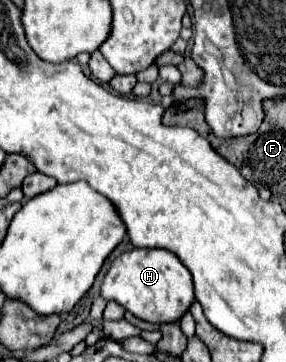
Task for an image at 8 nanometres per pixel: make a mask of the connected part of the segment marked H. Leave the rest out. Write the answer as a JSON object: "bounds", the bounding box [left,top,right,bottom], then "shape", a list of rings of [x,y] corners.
{"bounds":[100,248,194,322],"shape":[[[134,248],[130,252],[120,254],[100,288],[100,294],[106,302],[114,300],[120,306],[124,306],[128,312],[138,316],[146,322],[176,322],[180,320],[190,304],[194,302],[194,284],[188,268],[178,260],[176,254],[168,250],[146,250],[146,248]]]}

